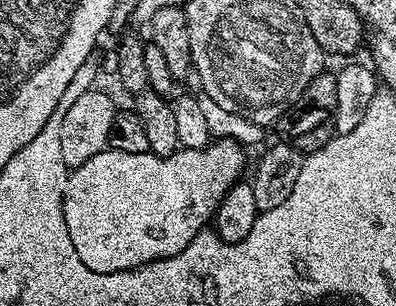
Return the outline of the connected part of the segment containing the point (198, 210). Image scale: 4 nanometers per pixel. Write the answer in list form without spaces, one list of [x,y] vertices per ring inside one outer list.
[[[217,139],[215,142],[209,143],[207,148],[180,148],[172,156],[156,156],[149,151],[142,154],[122,154],[111,150],[94,154],[94,158],[90,158],[90,162],[82,162],[82,166],[69,171],[64,186],[64,221],[66,230],[70,230],[70,242],[74,242],[74,250],[78,250],[78,258],[82,258],[82,262],[86,262],[86,266],[90,270],[110,274],[111,272],[129,272],[132,268],[140,268],[144,264],[162,258],[170,258],[174,254],[186,250],[186,246],[190,246],[194,237],[209,227],[210,221],[216,215],[216,207],[222,202],[222,198],[226,198],[229,190],[243,177],[240,175],[244,172],[244,152],[246,152],[246,148],[243,144],[233,140]]]

